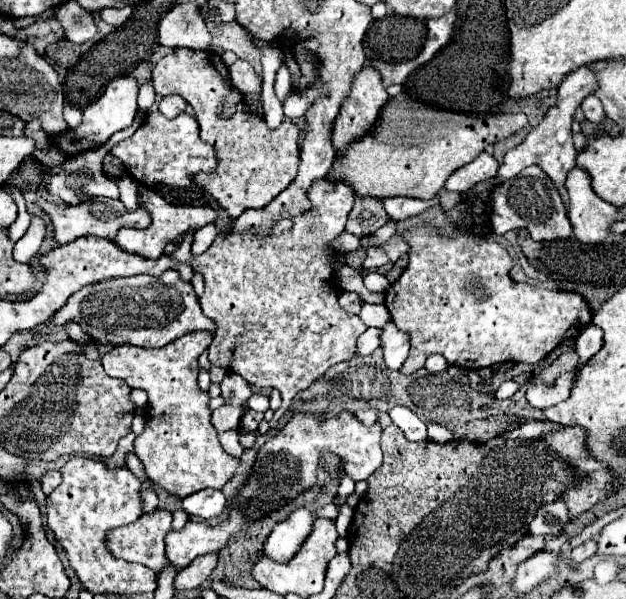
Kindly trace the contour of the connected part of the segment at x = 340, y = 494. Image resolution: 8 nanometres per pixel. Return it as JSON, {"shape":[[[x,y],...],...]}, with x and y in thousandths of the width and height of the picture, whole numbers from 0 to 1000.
{"shape":[[[551,793],[551,796],[545,800],[545,806],[542,806],[542,820],[538,820],[538,830],[535,830],[535,836],[532,836],[538,850],[542,850],[542,846],[551,840],[551,833],[564,823],[564,816],[567,816],[567,803]]]}

